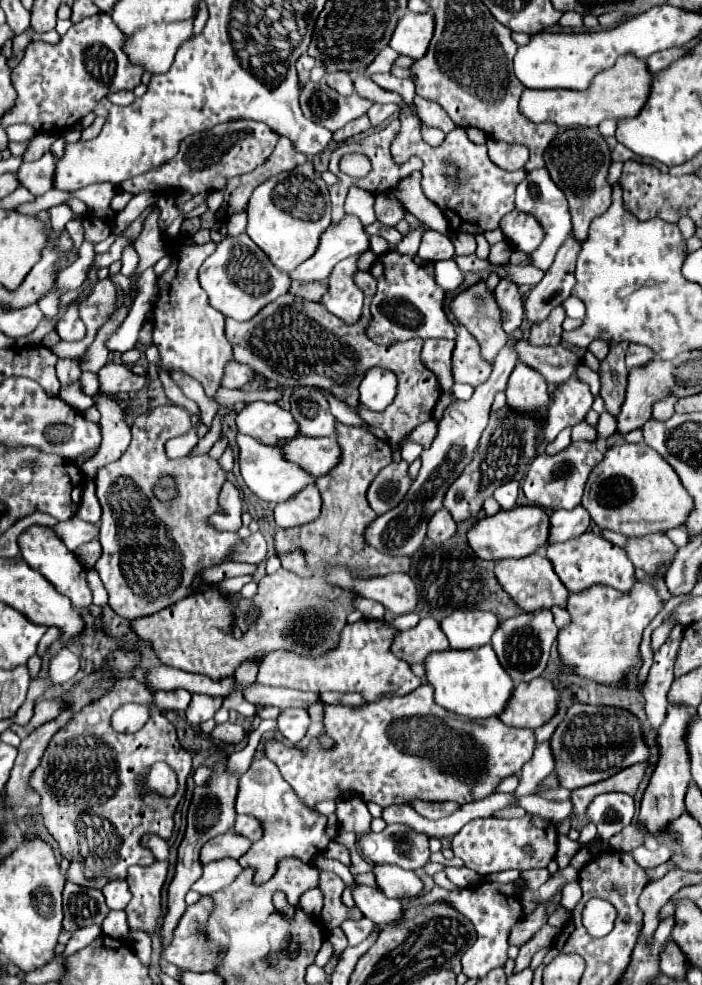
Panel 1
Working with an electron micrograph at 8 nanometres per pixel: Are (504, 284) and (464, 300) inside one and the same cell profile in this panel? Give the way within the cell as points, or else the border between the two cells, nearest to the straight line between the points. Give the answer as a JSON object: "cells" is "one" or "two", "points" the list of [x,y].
{"cells":"two","points":[[494,290],[497,303],[500,305],[502,311],[501,317],[503,329],[511,336]]}

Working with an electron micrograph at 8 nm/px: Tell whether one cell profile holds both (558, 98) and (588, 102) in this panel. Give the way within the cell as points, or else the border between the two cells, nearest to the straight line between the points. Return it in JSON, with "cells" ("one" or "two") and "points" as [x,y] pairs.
{"cells":"one","points":[[573,112]]}

